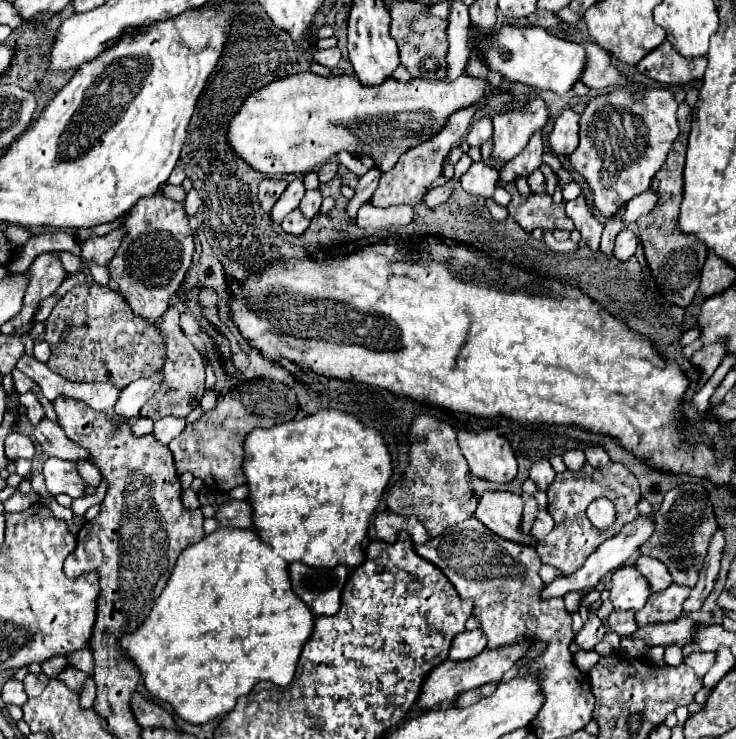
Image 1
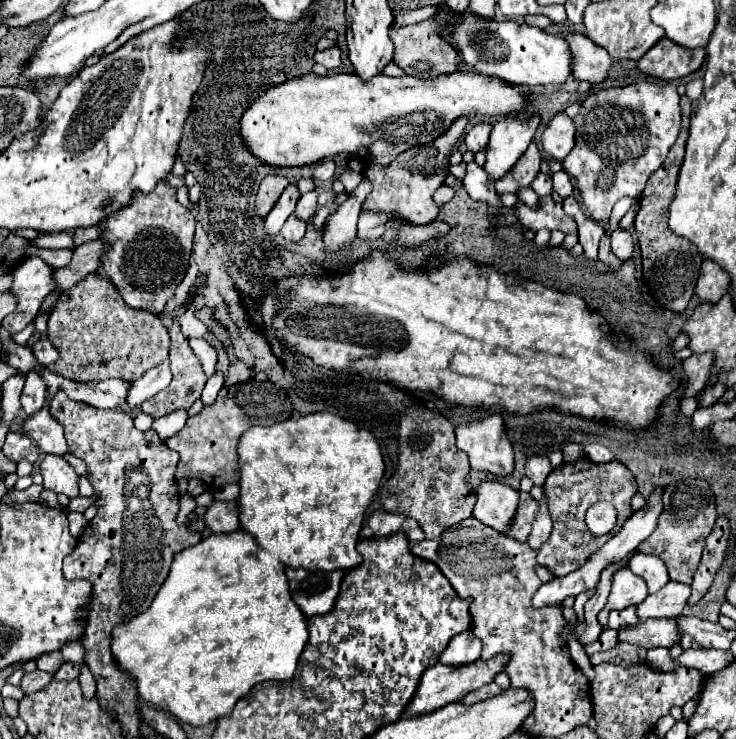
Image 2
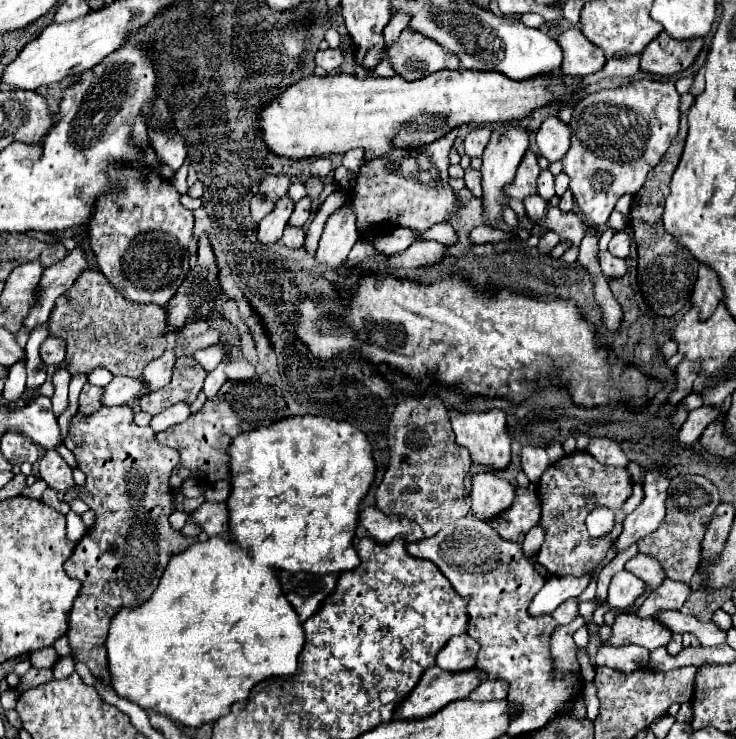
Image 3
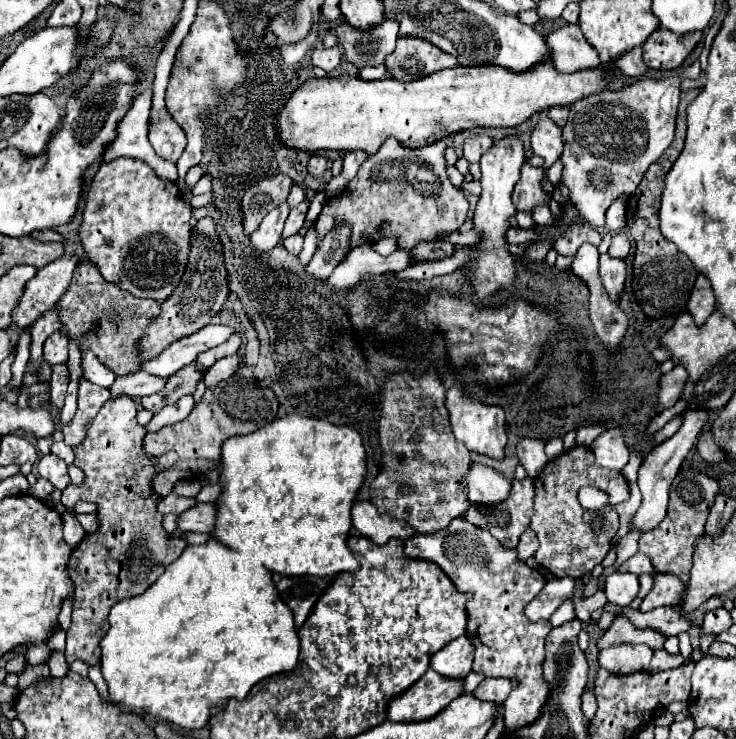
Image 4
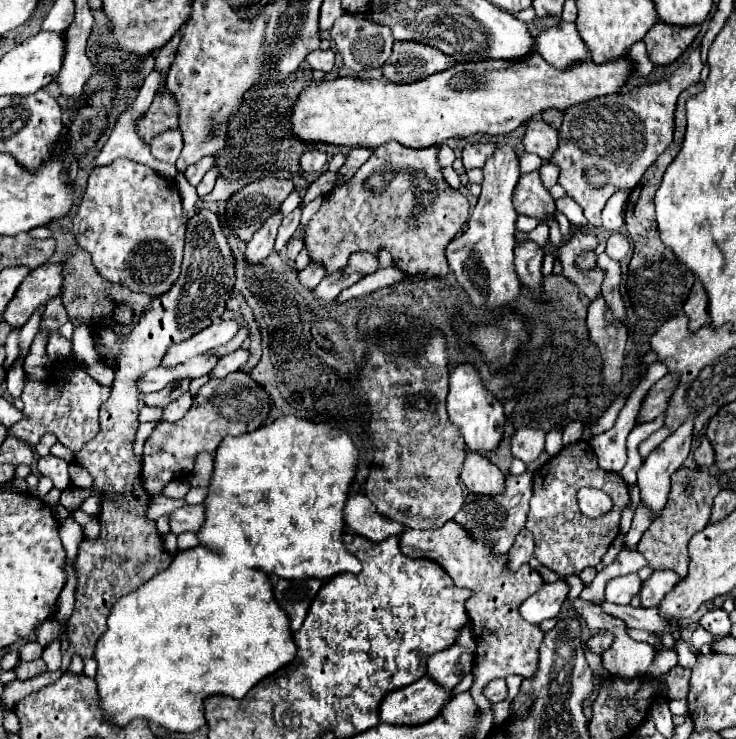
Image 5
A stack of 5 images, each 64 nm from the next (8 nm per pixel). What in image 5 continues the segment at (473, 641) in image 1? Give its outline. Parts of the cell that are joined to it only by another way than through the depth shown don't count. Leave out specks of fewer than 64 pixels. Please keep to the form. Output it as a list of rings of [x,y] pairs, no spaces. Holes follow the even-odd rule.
[[[452,644],[450,648],[436,652],[428,660],[426,676],[432,678],[444,690],[452,690],[472,670],[472,654]]]

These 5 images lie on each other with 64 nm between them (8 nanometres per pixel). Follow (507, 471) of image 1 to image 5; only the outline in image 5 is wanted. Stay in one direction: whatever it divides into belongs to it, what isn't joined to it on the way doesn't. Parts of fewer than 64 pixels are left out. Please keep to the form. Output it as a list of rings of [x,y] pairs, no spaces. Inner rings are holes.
[[[470,362],[458,364],[450,372],[450,392],[446,398],[448,416],[454,424],[460,426],[460,434],[470,450],[494,450],[504,434],[504,410],[500,400],[496,400],[484,386],[478,368]]]

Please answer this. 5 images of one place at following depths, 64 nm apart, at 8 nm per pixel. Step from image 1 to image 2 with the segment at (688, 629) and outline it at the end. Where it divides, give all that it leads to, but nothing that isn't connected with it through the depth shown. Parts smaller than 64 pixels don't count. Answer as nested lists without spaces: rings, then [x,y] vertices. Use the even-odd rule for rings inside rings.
[[[646,620],[634,626],[626,624],[618,628],[618,642],[630,642],[642,646],[646,650],[658,646],[674,646],[680,640],[680,632],[676,628],[676,620]]]

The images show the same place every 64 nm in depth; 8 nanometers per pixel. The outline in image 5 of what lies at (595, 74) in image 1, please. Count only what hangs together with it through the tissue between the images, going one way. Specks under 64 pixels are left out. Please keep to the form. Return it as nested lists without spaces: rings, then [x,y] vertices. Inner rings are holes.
[[[564,20],[558,22],[556,28],[544,30],[538,36],[534,36],[534,48],[548,64],[560,70],[590,56],[586,44],[576,32],[576,24]]]

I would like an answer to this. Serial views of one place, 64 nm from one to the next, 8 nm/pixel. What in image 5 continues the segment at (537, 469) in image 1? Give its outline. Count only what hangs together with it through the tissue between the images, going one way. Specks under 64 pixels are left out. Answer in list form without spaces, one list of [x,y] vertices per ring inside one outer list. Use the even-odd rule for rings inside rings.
[[[518,428],[510,440],[510,452],[514,458],[520,458],[524,464],[530,464],[544,450],[546,432],[540,428]]]

